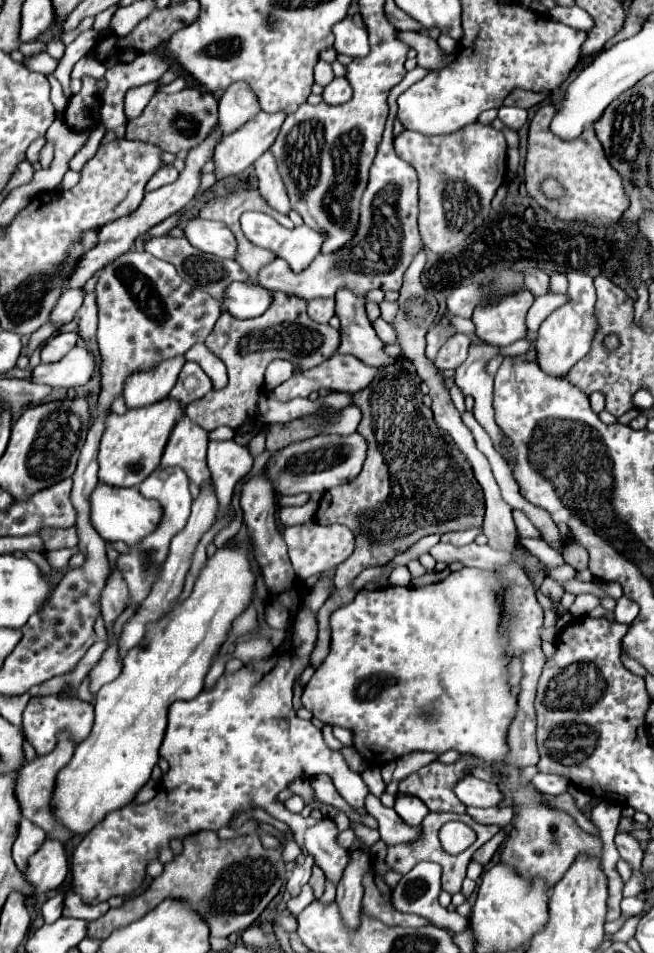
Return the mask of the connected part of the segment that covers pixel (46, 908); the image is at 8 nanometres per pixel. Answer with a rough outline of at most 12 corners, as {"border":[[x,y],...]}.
{"border":[[63,893],[49,897],[41,907],[45,923],[61,917]]}

